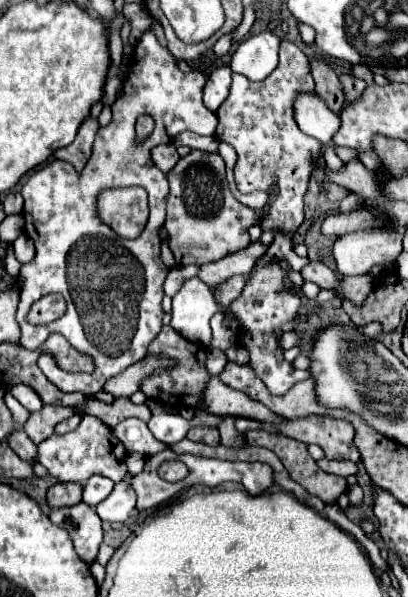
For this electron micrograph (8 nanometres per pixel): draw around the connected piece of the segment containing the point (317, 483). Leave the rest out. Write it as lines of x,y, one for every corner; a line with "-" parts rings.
248,431
248,433
246,433
246,439
248,439
248,445
258,445
258,447
266,447
266,449
274,451
274,453
280,457
280,461
284,463
284,467
288,469
290,477
292,477
296,483
300,483
308,493
320,497
324,503
336,501
338,495
344,493
346,487
348,487
344,477
324,473
324,471
316,465
316,461
308,455
306,445
300,443
300,441
296,441
296,439
290,439
290,437
284,437
284,435
270,435
270,433
264,433
264,431

